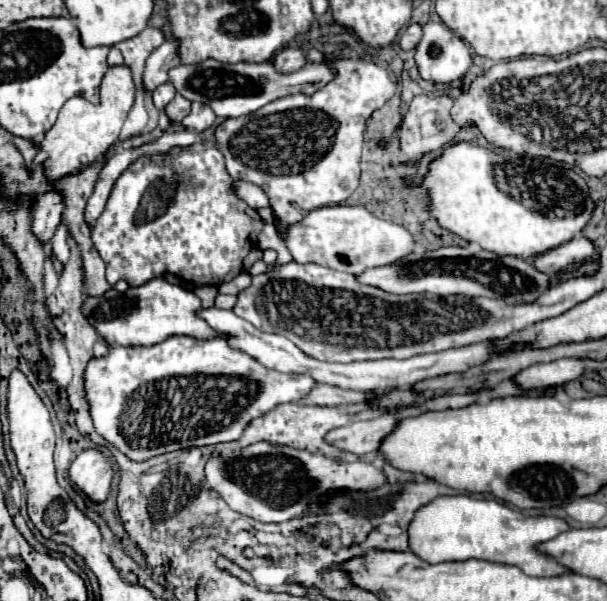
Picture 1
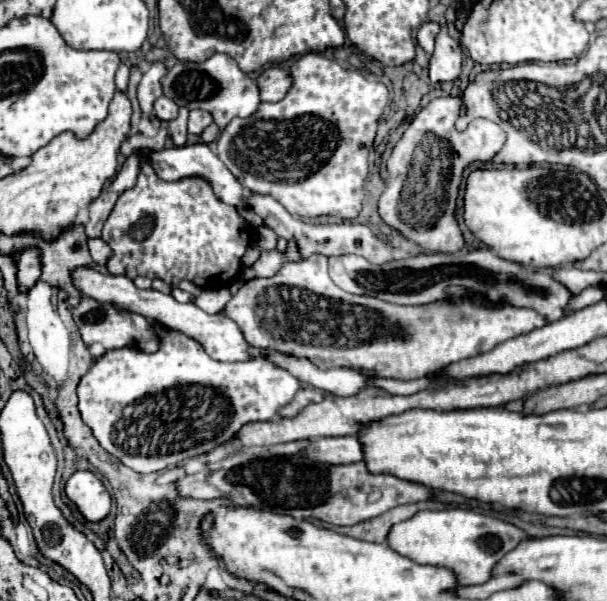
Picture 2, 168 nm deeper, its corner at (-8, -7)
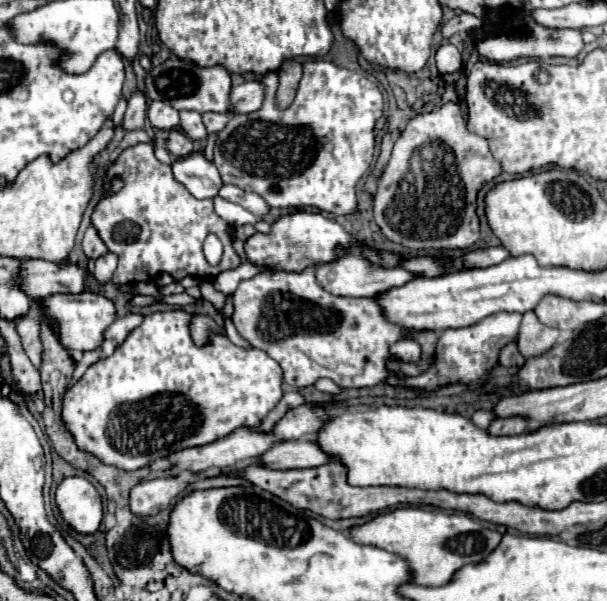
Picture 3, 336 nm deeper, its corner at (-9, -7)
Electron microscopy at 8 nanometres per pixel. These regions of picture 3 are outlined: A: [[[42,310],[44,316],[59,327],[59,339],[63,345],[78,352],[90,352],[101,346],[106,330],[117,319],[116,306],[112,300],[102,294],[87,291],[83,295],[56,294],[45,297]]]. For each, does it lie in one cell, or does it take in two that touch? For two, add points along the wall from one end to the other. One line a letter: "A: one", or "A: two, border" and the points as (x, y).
A: one

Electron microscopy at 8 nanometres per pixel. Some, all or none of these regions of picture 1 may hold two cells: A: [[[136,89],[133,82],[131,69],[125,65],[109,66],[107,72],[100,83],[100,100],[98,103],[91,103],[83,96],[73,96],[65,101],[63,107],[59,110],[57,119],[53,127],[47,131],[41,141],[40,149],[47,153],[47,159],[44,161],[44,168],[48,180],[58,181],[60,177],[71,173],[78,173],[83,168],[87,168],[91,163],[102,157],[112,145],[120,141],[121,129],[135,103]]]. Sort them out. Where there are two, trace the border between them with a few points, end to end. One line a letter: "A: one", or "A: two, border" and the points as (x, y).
A: one

